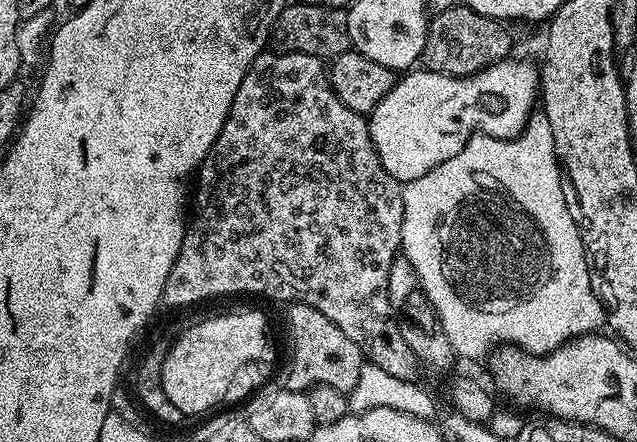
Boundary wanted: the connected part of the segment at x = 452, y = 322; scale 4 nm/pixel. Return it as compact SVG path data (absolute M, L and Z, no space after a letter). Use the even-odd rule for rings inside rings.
M542 112L533 113L528 119L528 126L523 134L516 138L495 138L482 133L472 135L466 148L458 152L458 156L450 156L446 164L438 164L433 170L426 172L426 176L418 176L418 180L403 183L404 223L400 233L400 248L403 257L408 258L410 264L414 264L418 272L418 280L426 296L432 301L436 314L444 321L444 331L452 342L453 351L459 357L461 354L464 358L482 357L483 359L489 351L501 344L519 346L529 354L549 354L552 350L557 350L564 342L578 338L581 334L599 331L605 325L604 305L600 303L590 284L590 272L584 259L584 245L578 228L574 224L574 216L570 216L568 197L564 194L565 185L560 159L557 158L554 148L554 132L550 132L550 120L546 120Z

